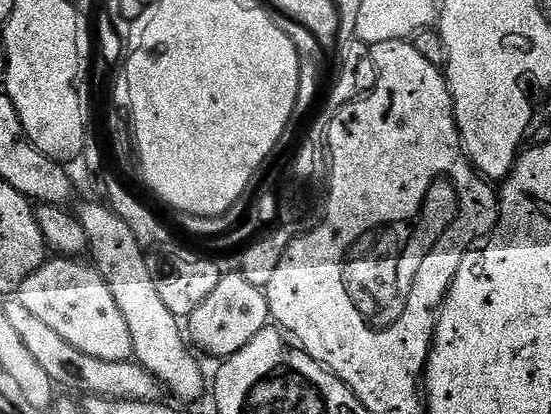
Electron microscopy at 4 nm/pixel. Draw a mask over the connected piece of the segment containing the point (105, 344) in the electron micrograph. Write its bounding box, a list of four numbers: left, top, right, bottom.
[16,258,134,362]

